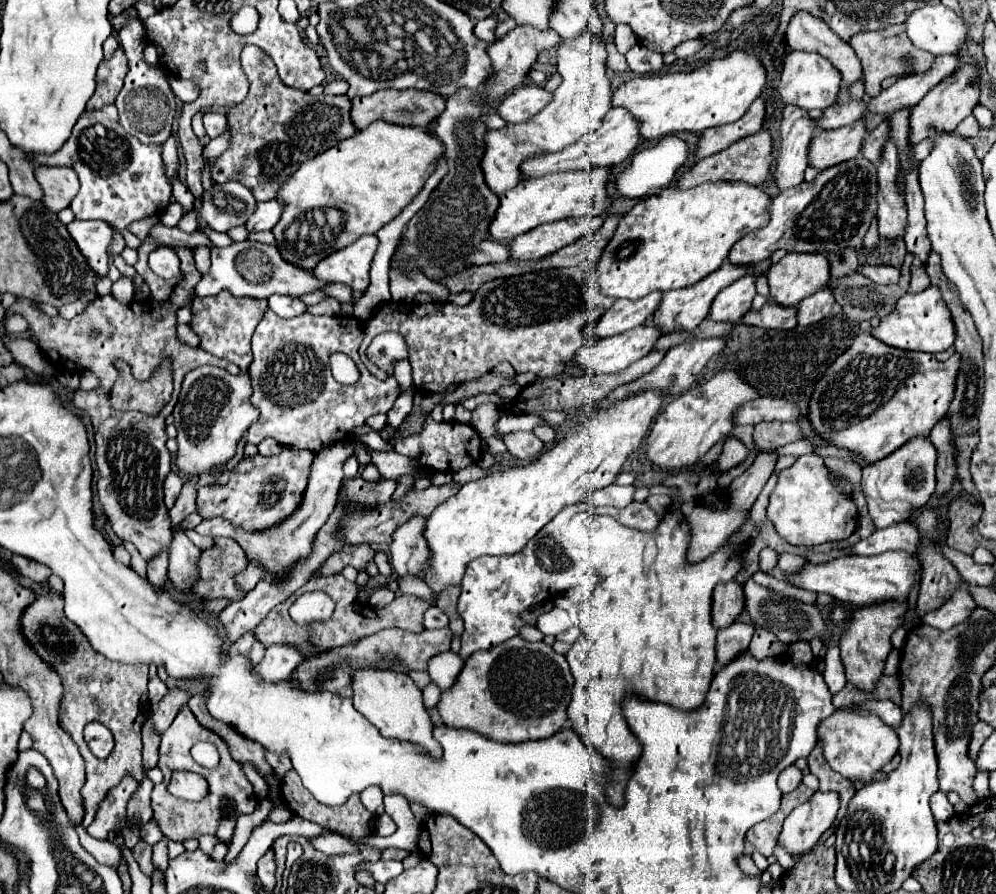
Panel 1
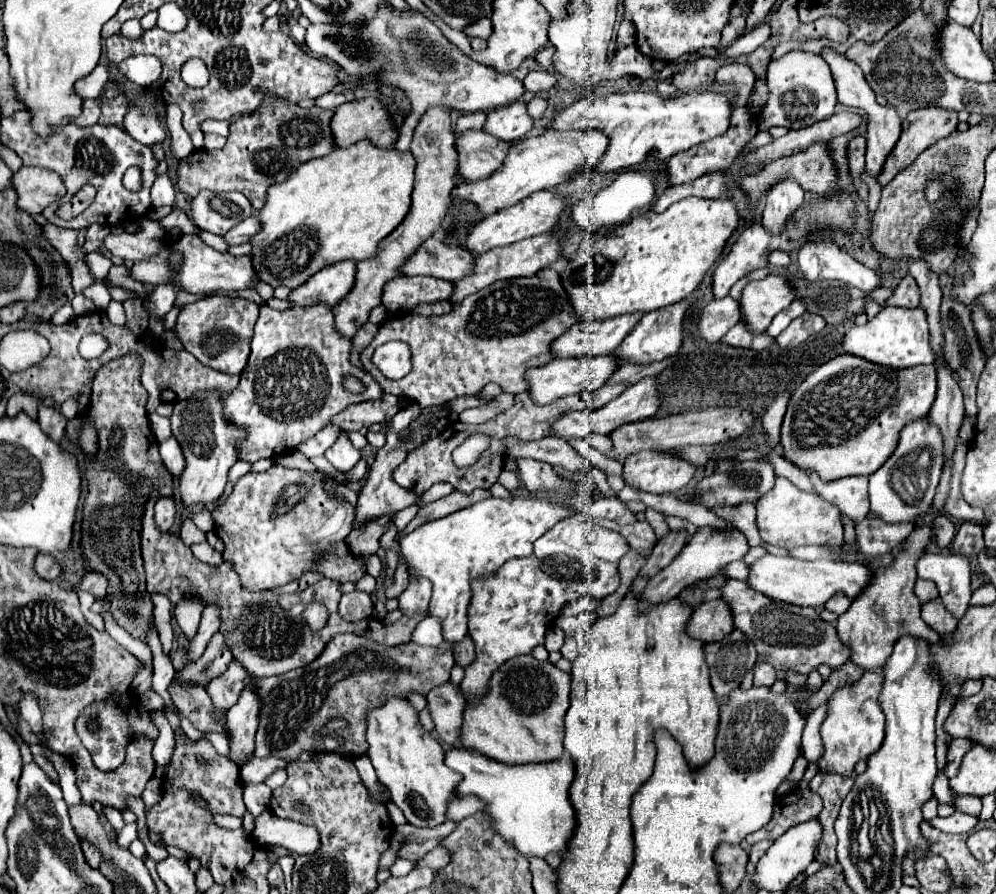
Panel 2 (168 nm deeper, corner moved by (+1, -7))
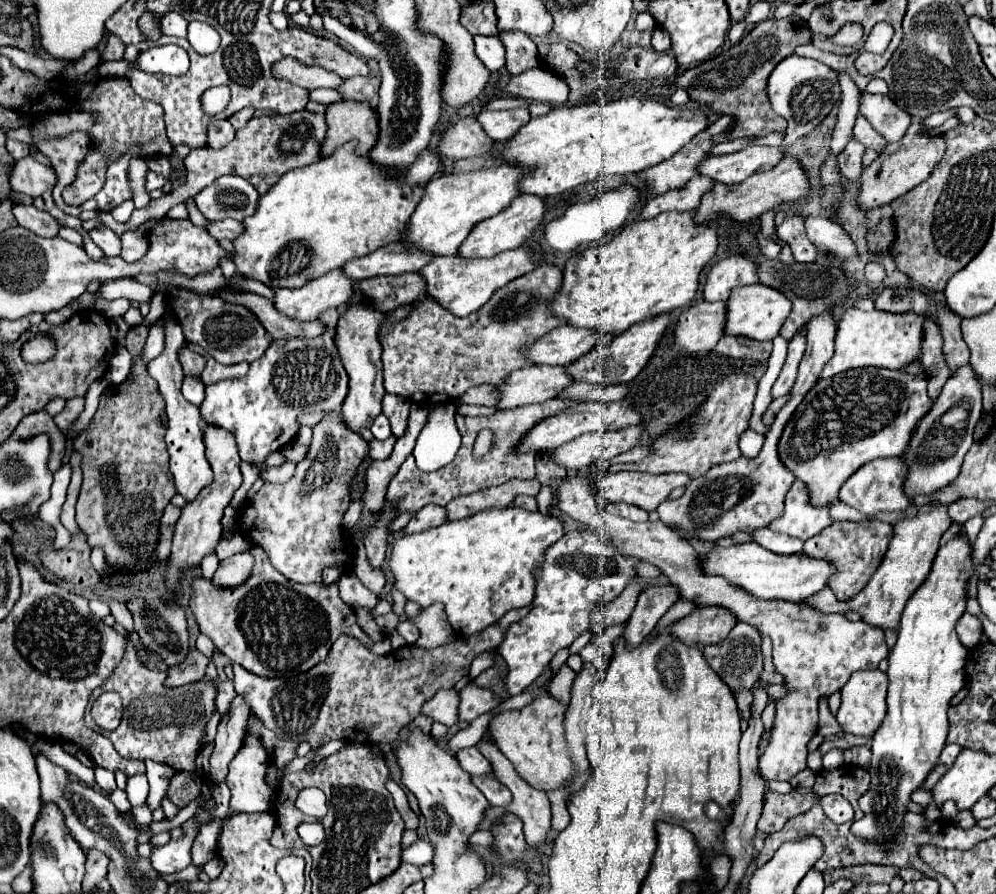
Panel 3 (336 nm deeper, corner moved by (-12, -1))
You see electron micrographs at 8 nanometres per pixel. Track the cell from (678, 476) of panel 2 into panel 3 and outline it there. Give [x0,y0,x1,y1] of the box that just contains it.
[595,471,691,511]

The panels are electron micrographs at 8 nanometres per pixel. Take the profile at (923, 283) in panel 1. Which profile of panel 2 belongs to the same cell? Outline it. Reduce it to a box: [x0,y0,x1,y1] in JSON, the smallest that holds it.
[882,275,920,309]

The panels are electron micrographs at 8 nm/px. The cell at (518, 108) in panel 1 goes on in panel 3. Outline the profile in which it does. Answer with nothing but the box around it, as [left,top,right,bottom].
[477,107,531,141]

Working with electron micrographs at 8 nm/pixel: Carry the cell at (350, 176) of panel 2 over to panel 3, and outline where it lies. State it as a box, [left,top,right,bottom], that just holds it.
[233,145,425,289]

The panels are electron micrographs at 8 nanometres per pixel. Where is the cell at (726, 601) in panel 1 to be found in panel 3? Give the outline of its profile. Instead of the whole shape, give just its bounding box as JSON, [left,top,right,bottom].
[671,605,737,645]

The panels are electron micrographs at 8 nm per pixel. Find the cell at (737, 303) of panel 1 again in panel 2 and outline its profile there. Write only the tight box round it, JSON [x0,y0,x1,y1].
[696,297,740,343]

